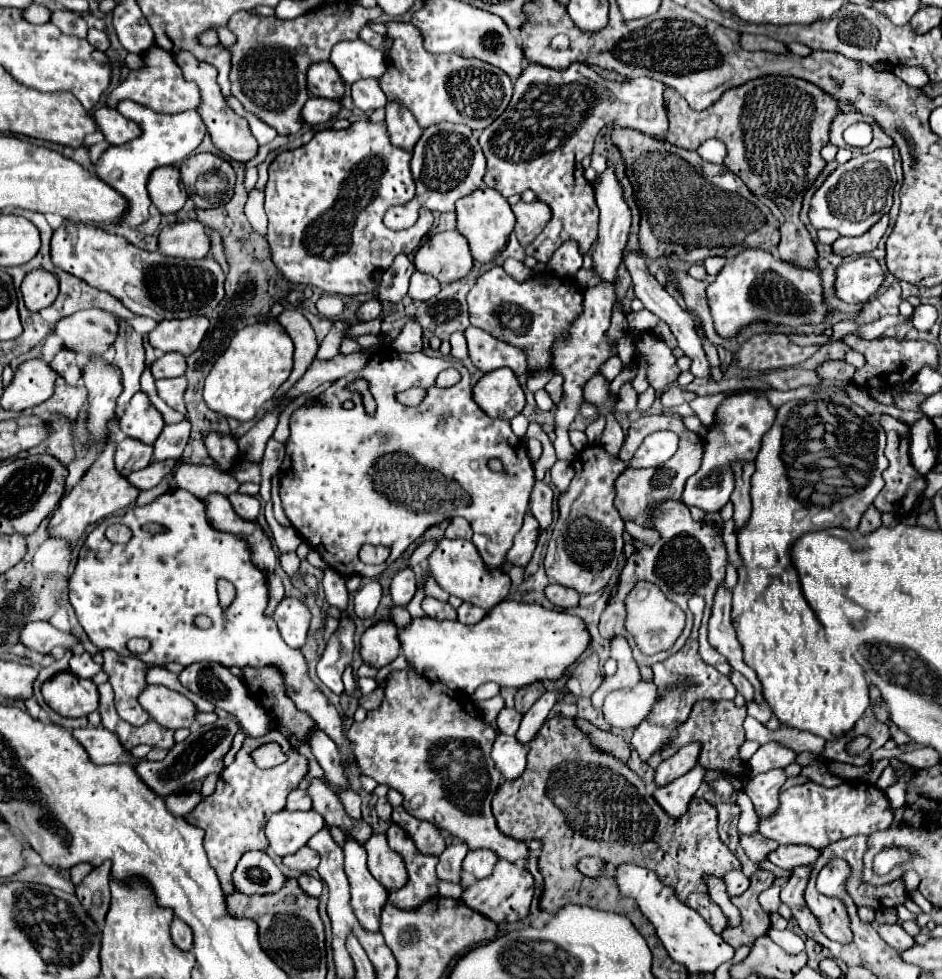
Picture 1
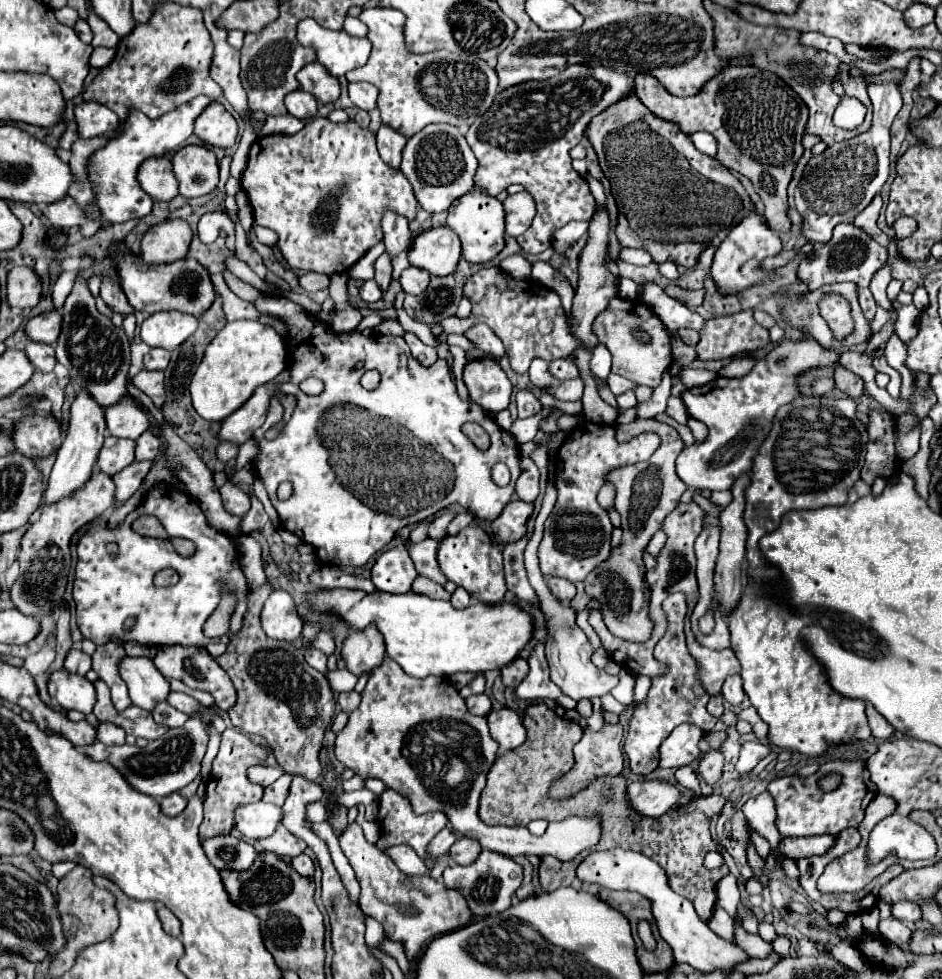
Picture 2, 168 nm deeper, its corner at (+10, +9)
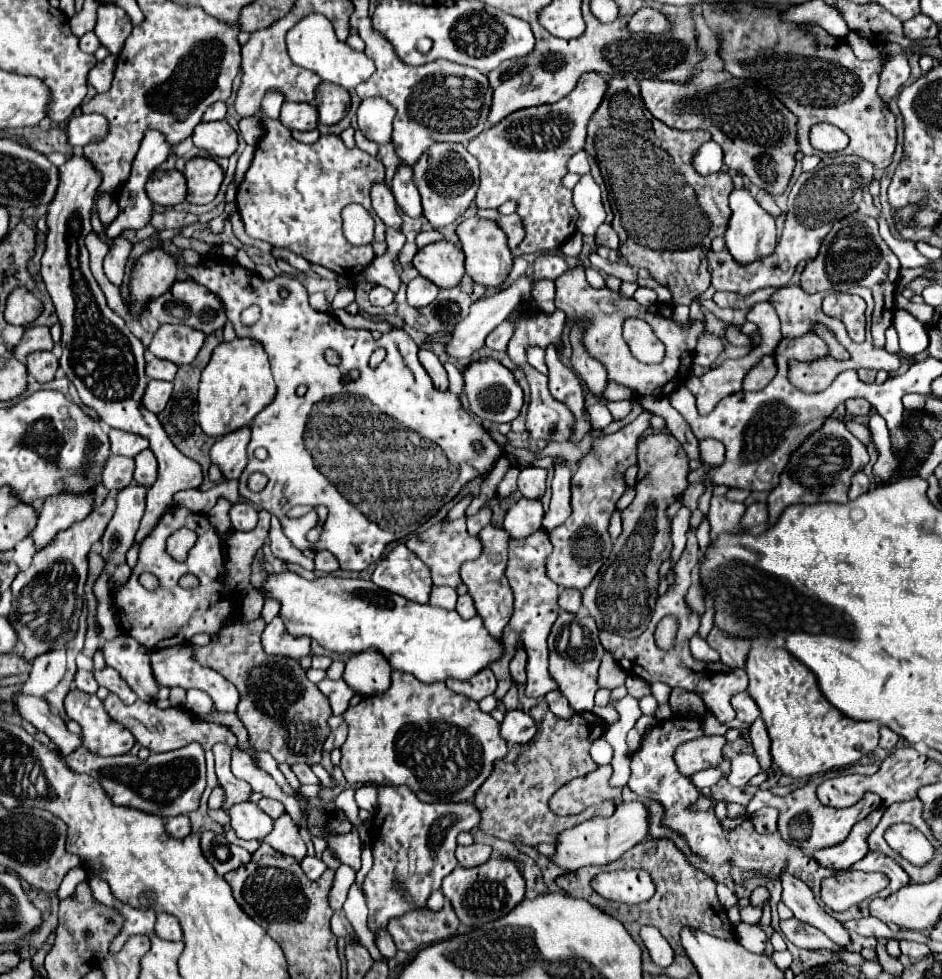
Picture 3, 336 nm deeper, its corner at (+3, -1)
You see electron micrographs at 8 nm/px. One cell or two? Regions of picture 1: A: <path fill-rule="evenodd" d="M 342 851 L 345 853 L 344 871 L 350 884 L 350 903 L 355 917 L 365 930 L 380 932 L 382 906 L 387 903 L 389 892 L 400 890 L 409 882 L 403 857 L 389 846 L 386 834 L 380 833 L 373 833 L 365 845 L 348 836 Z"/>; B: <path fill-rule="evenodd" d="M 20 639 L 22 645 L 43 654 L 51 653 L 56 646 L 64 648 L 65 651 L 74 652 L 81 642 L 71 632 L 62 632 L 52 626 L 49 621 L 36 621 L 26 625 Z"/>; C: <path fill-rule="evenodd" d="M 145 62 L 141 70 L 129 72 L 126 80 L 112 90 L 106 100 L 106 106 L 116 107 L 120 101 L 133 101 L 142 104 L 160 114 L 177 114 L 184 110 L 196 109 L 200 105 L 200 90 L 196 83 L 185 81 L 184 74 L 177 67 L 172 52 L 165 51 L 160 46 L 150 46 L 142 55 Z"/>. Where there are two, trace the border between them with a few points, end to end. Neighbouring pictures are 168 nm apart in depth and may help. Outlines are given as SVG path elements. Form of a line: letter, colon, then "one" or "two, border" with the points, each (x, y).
A: two, border (364, 845), (368, 871), (388, 892)
B: one
C: one

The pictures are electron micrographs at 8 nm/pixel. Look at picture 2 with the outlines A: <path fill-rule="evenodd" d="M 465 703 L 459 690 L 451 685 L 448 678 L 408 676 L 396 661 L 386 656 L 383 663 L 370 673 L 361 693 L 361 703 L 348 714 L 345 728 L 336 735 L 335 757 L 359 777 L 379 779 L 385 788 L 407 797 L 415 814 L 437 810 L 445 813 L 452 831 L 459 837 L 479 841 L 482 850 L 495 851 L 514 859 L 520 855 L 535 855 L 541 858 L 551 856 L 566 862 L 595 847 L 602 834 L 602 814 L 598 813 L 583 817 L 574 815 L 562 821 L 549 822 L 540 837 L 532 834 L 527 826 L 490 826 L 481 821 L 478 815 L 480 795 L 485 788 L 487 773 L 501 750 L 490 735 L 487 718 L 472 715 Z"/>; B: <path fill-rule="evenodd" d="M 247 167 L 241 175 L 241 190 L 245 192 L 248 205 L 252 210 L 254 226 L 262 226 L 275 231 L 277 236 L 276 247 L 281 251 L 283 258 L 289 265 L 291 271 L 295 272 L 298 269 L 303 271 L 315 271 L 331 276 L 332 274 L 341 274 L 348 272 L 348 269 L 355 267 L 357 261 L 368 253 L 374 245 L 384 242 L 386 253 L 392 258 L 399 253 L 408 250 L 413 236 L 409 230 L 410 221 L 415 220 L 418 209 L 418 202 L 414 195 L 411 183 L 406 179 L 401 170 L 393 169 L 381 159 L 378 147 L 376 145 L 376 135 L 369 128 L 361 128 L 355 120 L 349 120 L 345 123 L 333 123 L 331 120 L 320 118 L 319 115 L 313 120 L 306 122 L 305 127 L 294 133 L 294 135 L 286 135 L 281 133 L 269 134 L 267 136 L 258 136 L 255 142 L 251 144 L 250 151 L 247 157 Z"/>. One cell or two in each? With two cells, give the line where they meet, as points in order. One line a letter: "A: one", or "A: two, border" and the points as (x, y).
A: one
B: two, border (409, 221), (403, 215), (388, 209), (382, 215), (380, 221), (383, 235), (382, 241)

